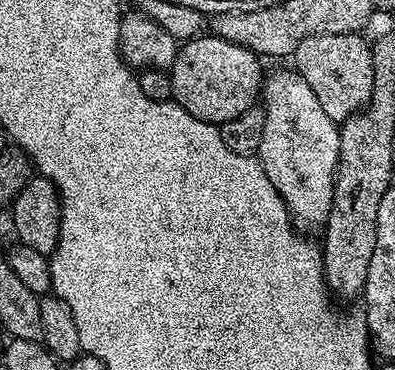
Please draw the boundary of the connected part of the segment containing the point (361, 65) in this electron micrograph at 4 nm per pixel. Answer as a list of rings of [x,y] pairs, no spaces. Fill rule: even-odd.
[[[319,33],[307,39],[302,39],[293,53],[292,59],[296,71],[302,75],[306,83],[314,90],[314,95],[318,96],[318,103],[322,106],[322,111],[338,123],[344,122],[348,117],[365,108],[373,91],[373,53],[370,41],[366,41],[363,34],[343,33],[342,35],[326,35]]]

